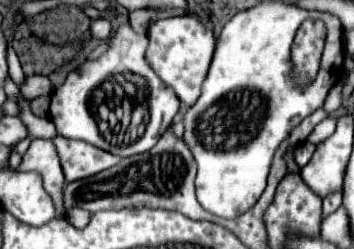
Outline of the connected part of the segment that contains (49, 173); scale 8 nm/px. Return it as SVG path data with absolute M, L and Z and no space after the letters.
M35 139L31 143L31 147L27 149L27 153L23 155L23 161L17 169L35 169L35 171L39 171L43 175L43 187L51 195L51 199L55 203L55 211L59 211L57 219L65 217L65 207L63 207L65 179L63 179L61 163L59 163L57 149L55 149L53 141Z

